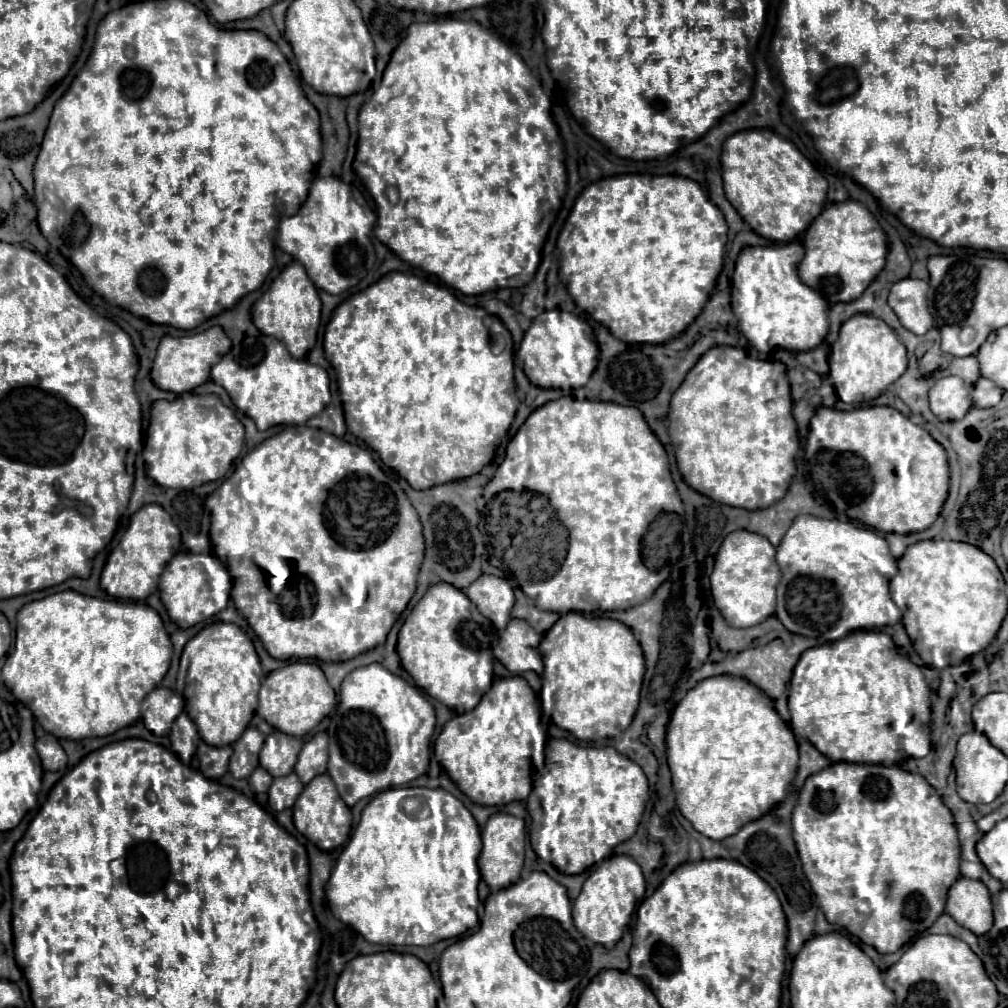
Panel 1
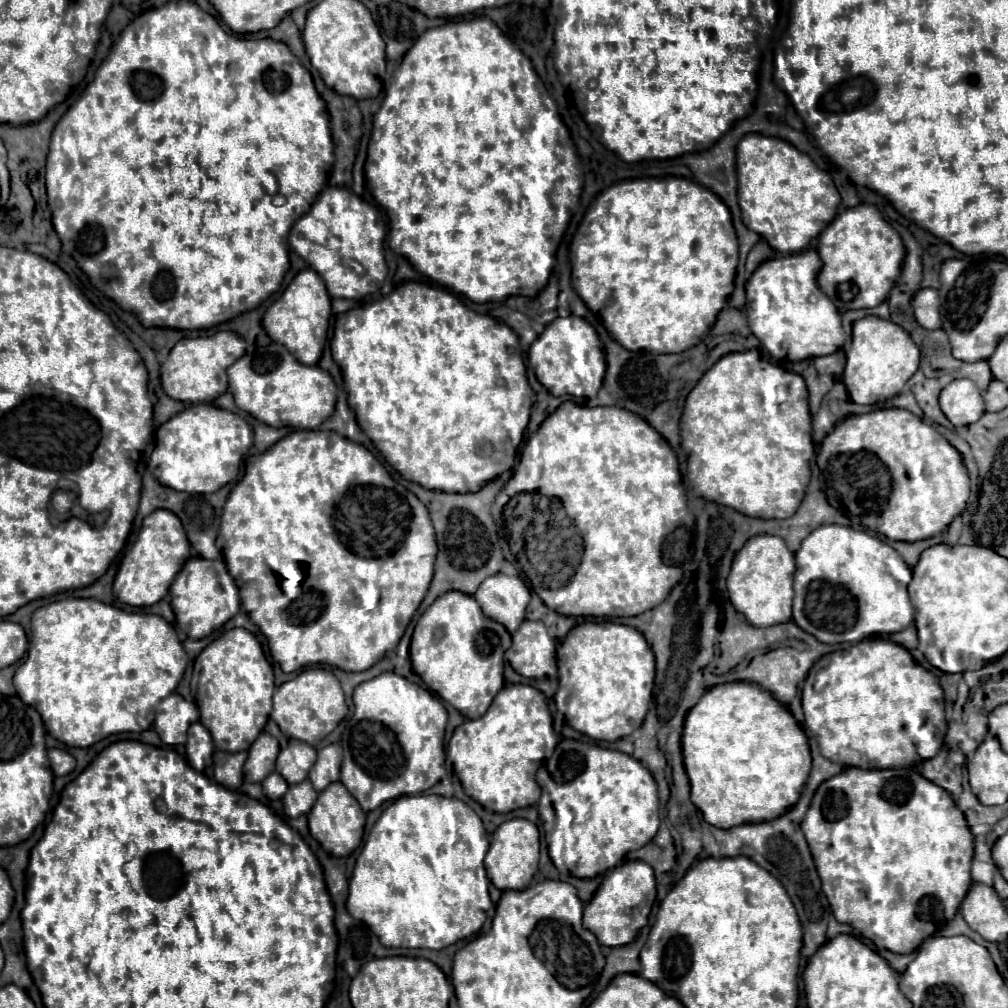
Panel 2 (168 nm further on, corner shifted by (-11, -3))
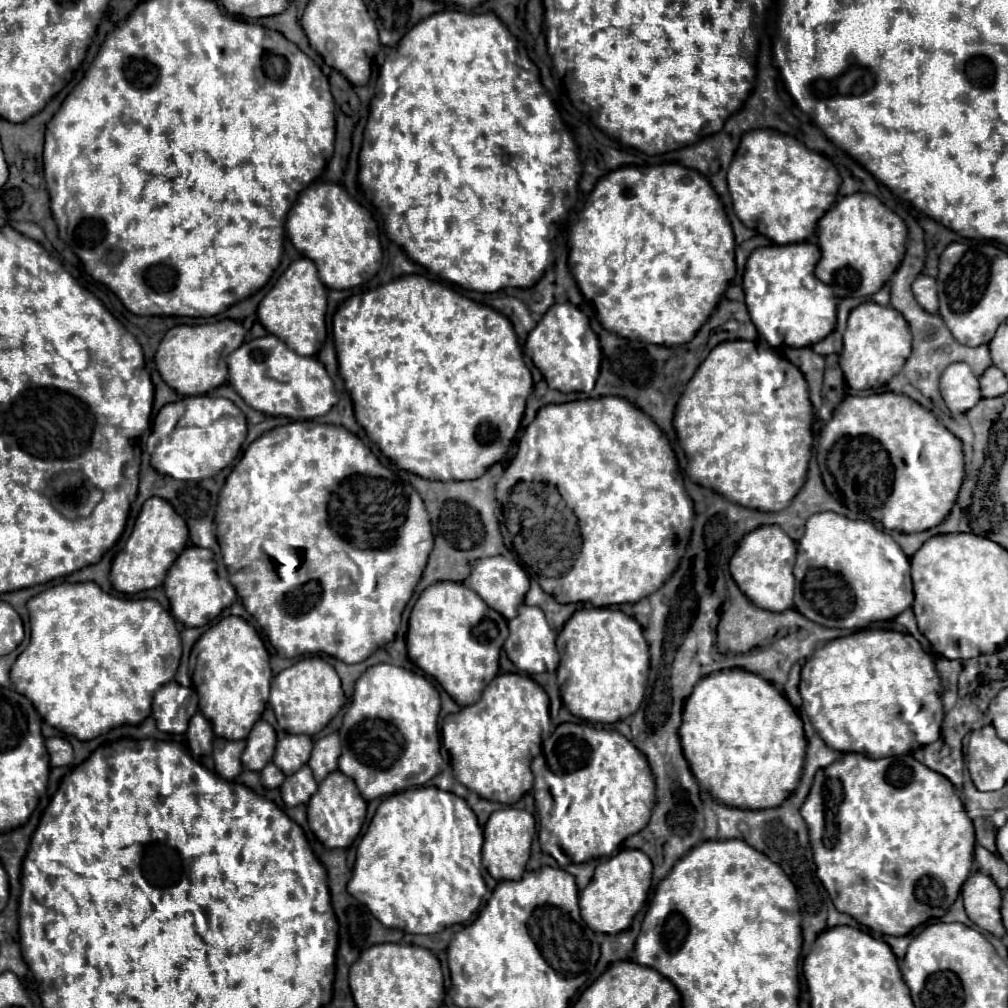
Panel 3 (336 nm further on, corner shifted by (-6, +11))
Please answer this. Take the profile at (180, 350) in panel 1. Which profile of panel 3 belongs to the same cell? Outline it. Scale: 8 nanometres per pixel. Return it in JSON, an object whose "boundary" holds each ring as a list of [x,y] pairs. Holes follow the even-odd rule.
{"boundary":[[[223,320],[217,324],[203,326],[175,326],[161,340],[155,364],[167,386],[177,390],[183,396],[205,394],[211,388],[221,386],[227,380],[227,366],[223,358],[235,350],[245,338],[245,328],[239,322]]]}

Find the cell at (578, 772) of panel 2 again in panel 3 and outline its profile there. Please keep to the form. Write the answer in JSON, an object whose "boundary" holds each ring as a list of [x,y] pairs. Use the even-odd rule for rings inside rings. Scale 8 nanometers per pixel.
{"boundary":[[[559,724],[543,744],[543,755],[533,759],[531,770],[533,788],[535,778],[543,776],[555,802],[549,820],[541,824],[539,818],[538,838],[543,852],[551,855],[560,867],[609,856],[625,838],[645,828],[655,806],[651,768],[643,754],[617,730]]]}

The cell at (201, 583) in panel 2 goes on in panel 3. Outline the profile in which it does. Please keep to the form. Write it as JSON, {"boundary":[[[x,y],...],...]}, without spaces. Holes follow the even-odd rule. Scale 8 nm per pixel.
{"boundary":[[[187,546],[173,562],[165,578],[165,594],[171,602],[171,614],[191,628],[209,624],[223,612],[223,608],[231,606],[237,598],[235,588],[229,582],[225,564],[219,562],[211,550],[199,546]]]}

